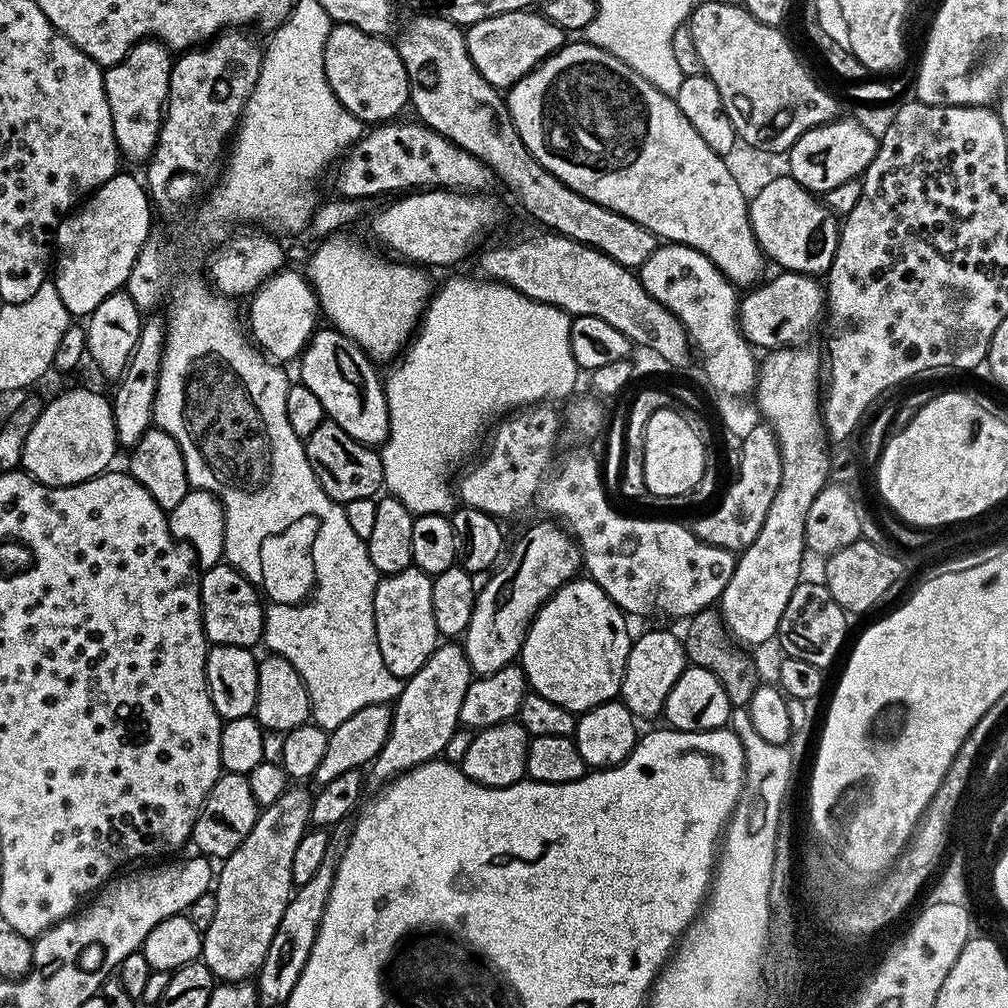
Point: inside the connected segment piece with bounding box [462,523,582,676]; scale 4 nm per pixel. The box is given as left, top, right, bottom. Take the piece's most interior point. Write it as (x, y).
(546, 558)

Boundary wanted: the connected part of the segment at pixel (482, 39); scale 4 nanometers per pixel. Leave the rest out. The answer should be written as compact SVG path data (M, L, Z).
M536 10L507 12L488 16L467 29L468 53L482 78L490 86L507 90L527 72L534 72L547 56L552 56L566 43L566 33L553 20Z

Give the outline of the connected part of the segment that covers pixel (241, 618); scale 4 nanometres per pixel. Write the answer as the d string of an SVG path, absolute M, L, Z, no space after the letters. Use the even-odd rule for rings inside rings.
M227 562L203 569L200 576L200 609L204 612L204 634L212 644L252 648L261 643L266 608L260 605L261 593L238 569Z

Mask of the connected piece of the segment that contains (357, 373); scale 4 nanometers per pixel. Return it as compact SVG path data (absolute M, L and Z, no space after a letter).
M331 326L317 327L298 357L299 364L299 383L309 387L319 399L327 419L342 426L342 430L358 442L369 446L383 445L388 437L388 400L384 396L382 376L380 380L377 365L350 337Z

